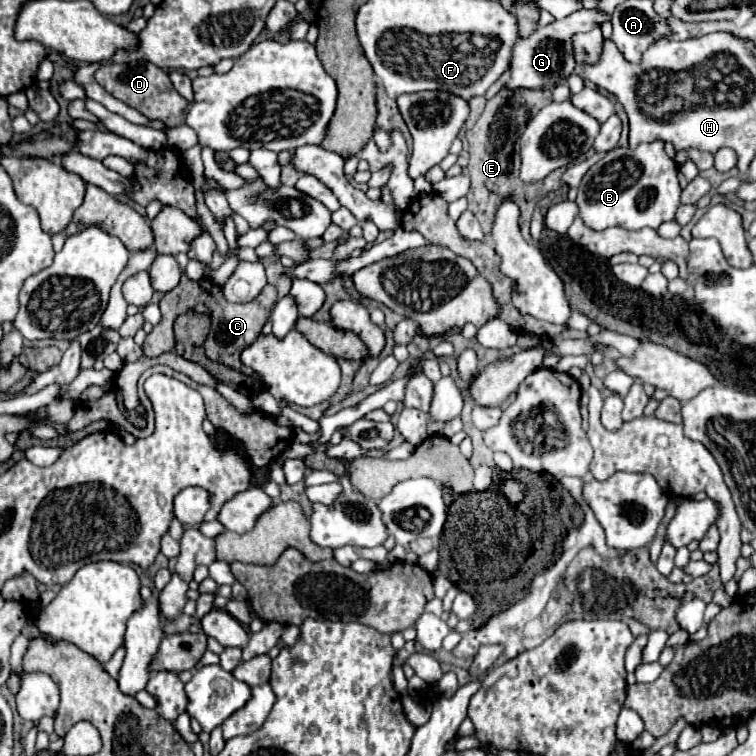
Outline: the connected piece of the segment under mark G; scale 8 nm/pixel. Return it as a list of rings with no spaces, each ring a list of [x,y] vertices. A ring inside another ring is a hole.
[[[581,9],[571,13],[565,19],[553,21],[545,27],[537,27],[535,33],[531,33],[525,39],[519,39],[513,47],[511,57],[511,77],[505,83],[507,89],[535,89],[535,91],[551,91],[557,83],[563,81],[563,77],[571,77],[577,69],[577,61],[573,57],[573,35],[591,31],[595,25],[609,21],[611,17],[605,13],[597,13],[595,9]]]

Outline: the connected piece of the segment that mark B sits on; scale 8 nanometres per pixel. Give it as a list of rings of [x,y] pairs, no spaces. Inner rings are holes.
[[[641,143],[637,149],[611,149],[599,163],[595,163],[585,177],[581,179],[579,193],[577,193],[577,205],[581,209],[581,219],[587,227],[595,231],[603,231],[609,227],[625,227],[629,231],[639,231],[643,227],[657,229],[665,221],[675,219],[675,211],[681,205],[681,187],[677,179],[677,163],[667,157],[663,143]]]

